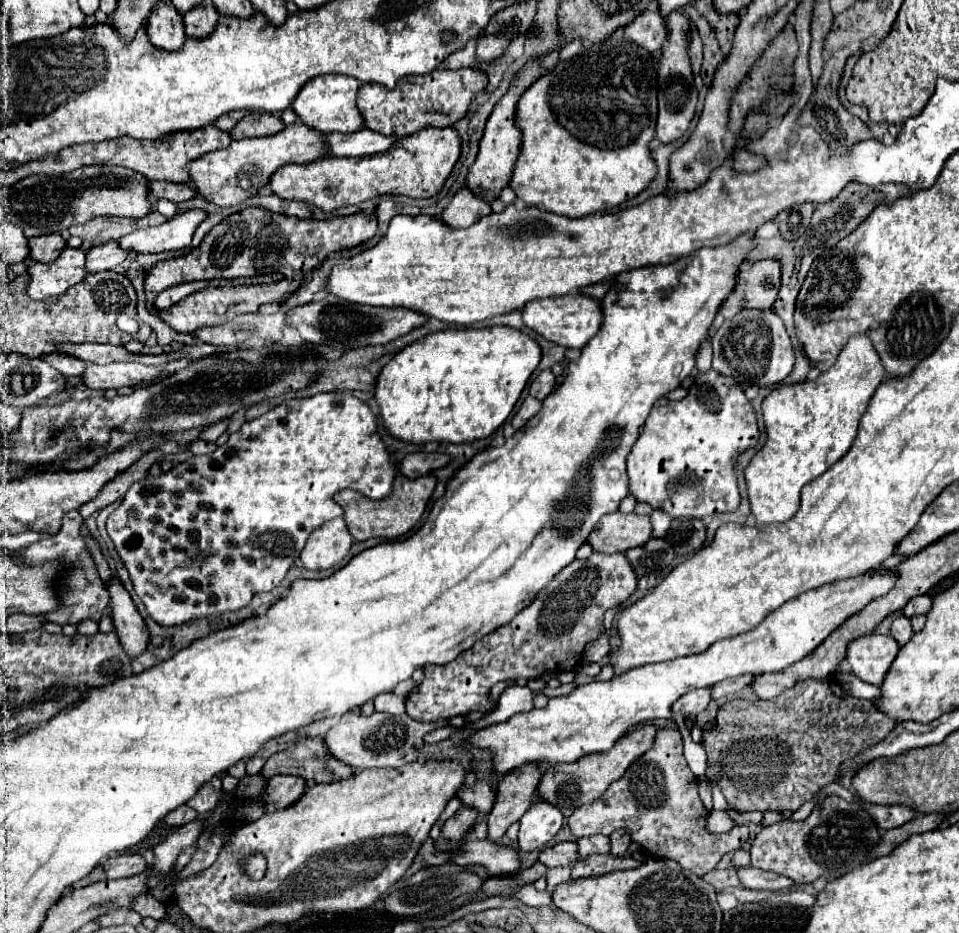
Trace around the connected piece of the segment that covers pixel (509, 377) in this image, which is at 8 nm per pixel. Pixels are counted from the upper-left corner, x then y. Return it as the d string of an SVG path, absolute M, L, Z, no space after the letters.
M492 326L492 328L468 328L468 330L442 330L430 334L418 342L412 342L400 350L378 374L376 402L380 406L380 416L384 426L392 436L414 442L452 442L464 444L480 438L488 438L504 420L510 416L514 404L518 402L528 378L538 368L542 360L542 350L538 342L516 328Z

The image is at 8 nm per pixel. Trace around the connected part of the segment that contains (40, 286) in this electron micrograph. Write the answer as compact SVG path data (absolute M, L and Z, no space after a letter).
M66 248L56 262L42 264L34 262L28 266L28 284L26 294L32 300L48 300L54 296L66 294L66 290L78 284L84 272L84 250L80 248Z

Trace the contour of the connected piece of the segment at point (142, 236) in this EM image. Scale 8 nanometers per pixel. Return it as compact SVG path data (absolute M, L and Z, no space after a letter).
M188 210L156 228L134 230L132 234L122 236L118 244L122 246L122 250L132 250L136 254L182 250L190 246L192 234L204 218L206 214L202 210Z

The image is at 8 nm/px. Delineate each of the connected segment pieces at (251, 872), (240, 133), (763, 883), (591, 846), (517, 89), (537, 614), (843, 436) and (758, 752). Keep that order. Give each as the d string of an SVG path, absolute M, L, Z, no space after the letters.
M254 852L254 854L248 854L244 860L242 860L242 866L246 868L246 876L250 876L252 880L260 880L264 874L266 874L266 858L264 854L260 852Z
M254 112L246 118L242 118L232 130L230 136L232 140L240 138L250 138L250 136L274 136L284 128L282 120L274 114L268 112Z
M744 866L744 868L738 868L738 876L740 876L740 882L746 886L746 888L752 888L752 890L790 890L794 886L794 882L786 876L778 876L778 874L770 874L770 872L764 872L764 870L754 870L750 866Z
M586 836L578 840L578 860L588 858L590 854L608 854L610 840L606 836Z
M532 60L528 62L518 74L516 78L512 80L510 84L510 90L502 96L502 100L494 106L488 122L486 122L486 130L484 130L484 136L480 140L480 150L478 150L478 156L476 156L476 162L470 166L468 170L468 176L466 176L466 188L470 192L474 192L480 200L486 200L486 202L492 202L494 198L498 198L498 194L508 186L510 182L510 176L512 176L512 170L514 170L514 162L516 162L516 156L518 156L518 150L520 150L520 138L522 134L518 132L518 128L514 126L514 110L516 110L516 102L518 98L524 94L524 90L536 80L540 78L544 72L542 66L540 66L540 60Z
M592 552L592 556L586 560L574 560L572 564L562 568L552 578L552 582L536 596L536 600L524 610L520 610L514 616L514 620L510 620L506 626L500 626L486 638L480 638L470 650L454 658L454 662L446 666L426 666L424 680L406 698L406 714L414 720L432 722L438 718L452 718L452 716L474 712L474 710L492 712L494 702L488 700L488 692L496 682L514 680L514 678L532 680L546 672L556 672L556 674L564 672L568 670L568 666L570 670L574 670L574 666L582 660L584 646L596 640L604 630L604 624L602 624L604 612L610 608L622 606L630 598L630 594L636 590L636 586L638 586L638 576L630 566L630 562L626 560L626 554L622 552L618 554Z
M856 334L848 340L834 366L816 380L784 384L764 398L762 416L768 438L744 470L750 508L760 526L790 520L800 508L804 484L824 474L850 450L868 400L884 376L886 370L872 340L866 334Z
M832 676L822 680L802 680L790 690L772 700L760 698L732 698L718 708L716 726L704 730L702 746L708 754L708 778L716 776L728 804L738 812L750 810L798 810L808 802L820 788L834 782L840 766L860 752L882 742L896 722L882 714L874 702L854 698L842 690L842 686L832 680Z

